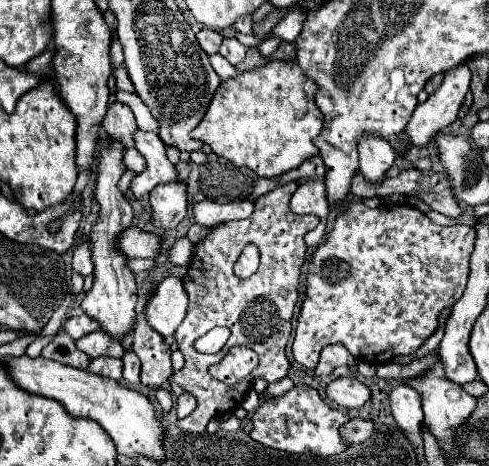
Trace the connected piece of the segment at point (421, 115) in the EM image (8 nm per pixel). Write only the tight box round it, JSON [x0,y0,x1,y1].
[405,64,471,146]

